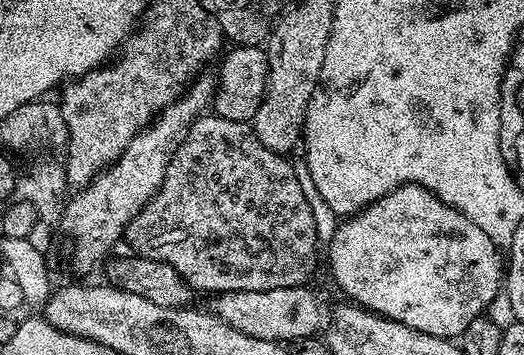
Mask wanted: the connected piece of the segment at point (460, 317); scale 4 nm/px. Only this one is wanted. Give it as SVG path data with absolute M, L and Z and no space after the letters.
M403 184L400 188L394 188L389 194L385 194L380 200L375 200L364 208L362 212L357 212L353 216L346 217L338 225L333 238L329 243L331 249L331 276L335 279L340 290L344 292L348 301L354 302L360 308L366 308L368 312L373 312L377 316L384 316L386 320L392 320L398 324L409 326L413 330L421 330L425 334L433 334L444 338L458 338L463 335L464 330L477 317L484 315L487 307L495 300L495 295L500 295L501 285L505 280L505 260L501 255L501 250L477 222L465 218L463 212L455 208L450 208L445 202L441 202L429 190L425 190L416 184Z

